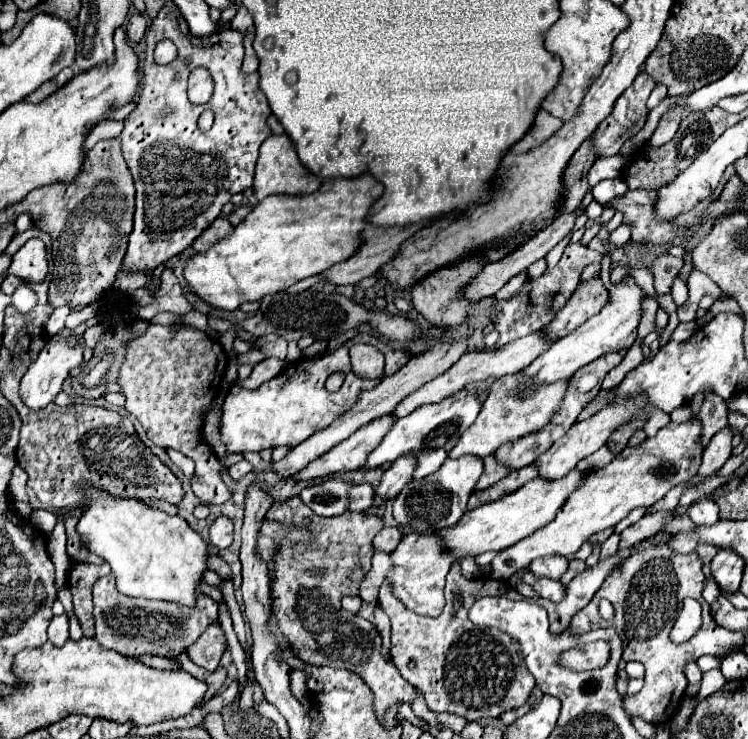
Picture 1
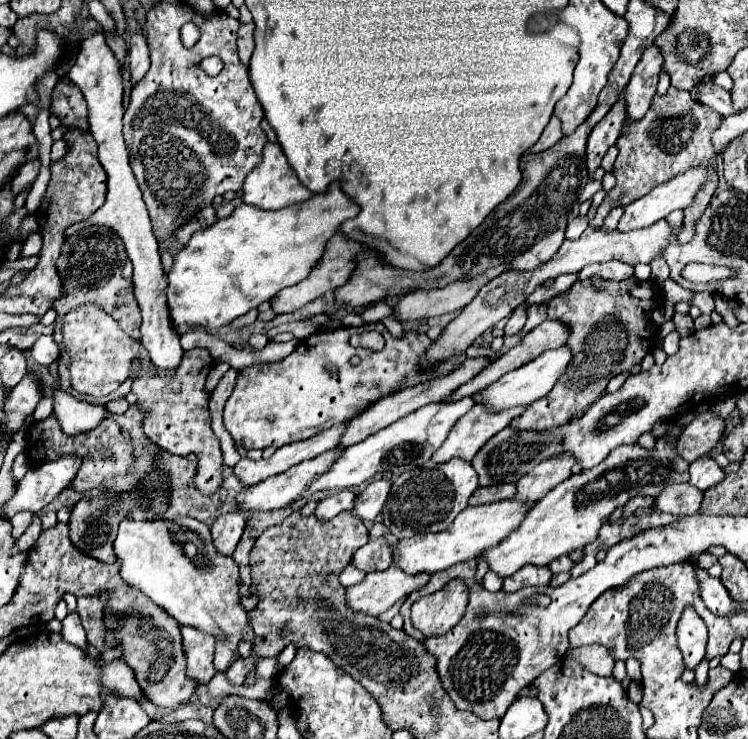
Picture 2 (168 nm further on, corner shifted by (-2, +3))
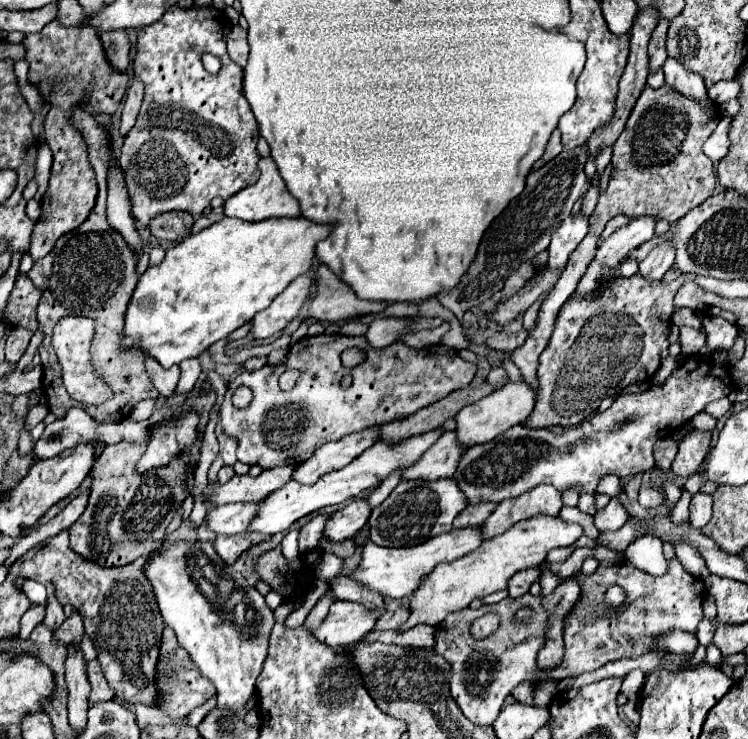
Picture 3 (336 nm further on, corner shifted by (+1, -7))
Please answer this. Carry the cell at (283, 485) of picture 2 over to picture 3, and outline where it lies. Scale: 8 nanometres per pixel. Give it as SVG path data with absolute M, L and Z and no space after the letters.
M224 504L206 514L206 524L214 534L240 534L256 514L260 504Z

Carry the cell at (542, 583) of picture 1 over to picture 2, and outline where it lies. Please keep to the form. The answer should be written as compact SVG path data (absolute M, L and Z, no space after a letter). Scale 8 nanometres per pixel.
M523 566L519 568L515 574L507 576L505 582L503 582L503 590L505 592L515 592L519 588L525 588L525 586L549 586L551 584L551 570L547 566Z

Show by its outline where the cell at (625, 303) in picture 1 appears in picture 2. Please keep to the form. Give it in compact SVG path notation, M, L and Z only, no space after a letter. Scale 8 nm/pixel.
M569 346L547 350L539 358L531 360L527 366L521 366L519 370L507 372L503 378L499 378L499 382L493 382L491 386L487 386L487 390L475 394L473 400L487 404L493 410L505 410L505 408L521 406L521 404L531 404L531 402L535 402L551 392L557 378L563 374L563 370L567 370L569 364L571 364L571 348Z

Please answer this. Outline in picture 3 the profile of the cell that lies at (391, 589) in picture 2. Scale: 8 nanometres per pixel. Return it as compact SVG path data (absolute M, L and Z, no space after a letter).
M338 600L330 606L328 616L322 620L322 624L318 628L308 628L308 632L320 642L328 642L328 646L356 644L374 628L374 622L382 614L384 606L380 610L366 610L358 602Z

